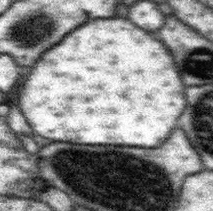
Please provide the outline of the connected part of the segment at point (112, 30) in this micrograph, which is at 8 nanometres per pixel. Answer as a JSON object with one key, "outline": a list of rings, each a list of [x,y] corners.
{"outline":[[[97,18],[73,30],[37,60],[22,86],[18,106],[23,116],[39,136],[57,142],[157,148],[185,110],[185,84],[171,52],[153,34],[125,18]]]}

